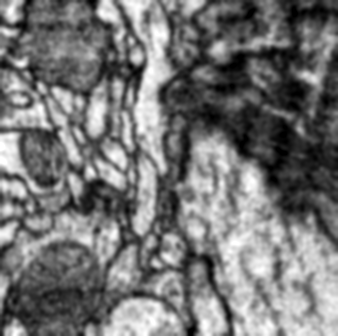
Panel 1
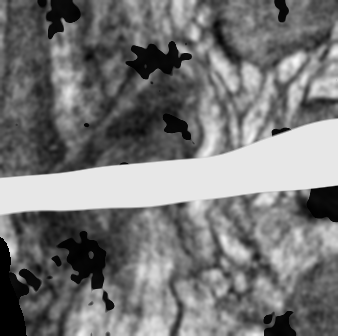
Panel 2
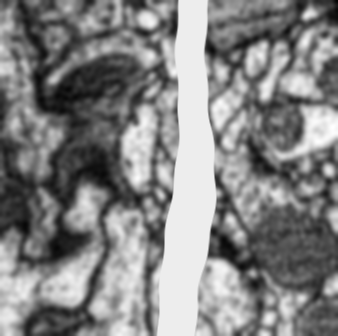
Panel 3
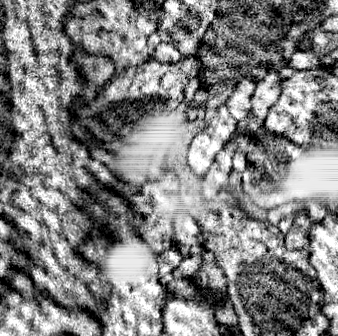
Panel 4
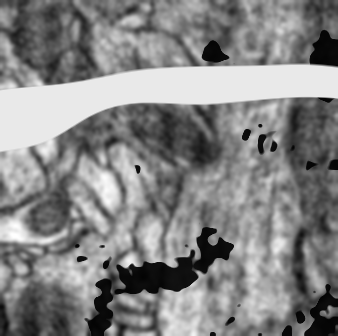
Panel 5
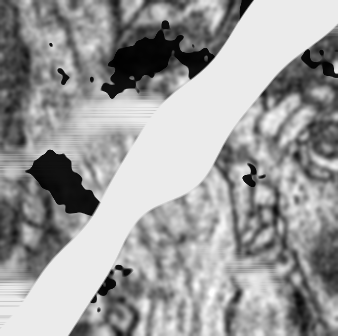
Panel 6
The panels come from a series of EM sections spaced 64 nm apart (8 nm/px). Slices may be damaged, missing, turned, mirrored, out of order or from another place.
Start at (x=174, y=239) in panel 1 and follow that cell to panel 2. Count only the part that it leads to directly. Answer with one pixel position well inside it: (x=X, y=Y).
(x=220, y=284)

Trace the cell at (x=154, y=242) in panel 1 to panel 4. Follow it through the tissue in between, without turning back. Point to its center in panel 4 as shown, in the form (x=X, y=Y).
(x=191, y=264)

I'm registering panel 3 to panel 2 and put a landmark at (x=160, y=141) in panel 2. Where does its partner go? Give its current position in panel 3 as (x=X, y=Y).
(x=85, y=120)

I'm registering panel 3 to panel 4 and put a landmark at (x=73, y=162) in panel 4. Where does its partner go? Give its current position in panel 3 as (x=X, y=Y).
(x=57, y=125)

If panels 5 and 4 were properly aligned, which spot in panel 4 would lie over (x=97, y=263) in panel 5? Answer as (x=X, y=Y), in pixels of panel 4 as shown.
(x=219, y=230)

